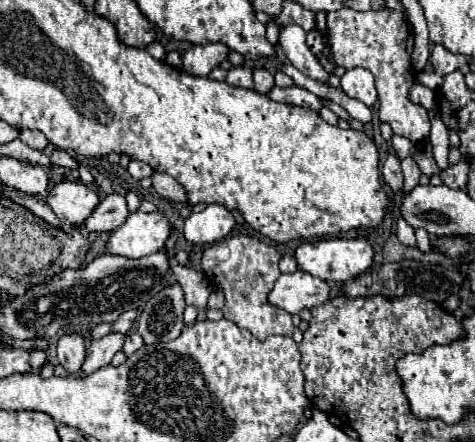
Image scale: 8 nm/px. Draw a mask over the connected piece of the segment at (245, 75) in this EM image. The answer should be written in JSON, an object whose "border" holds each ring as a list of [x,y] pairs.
{"border":[[[229,67],[225,81],[235,87],[245,87],[245,89],[253,87],[253,75],[251,75],[251,69],[247,67]]]}

